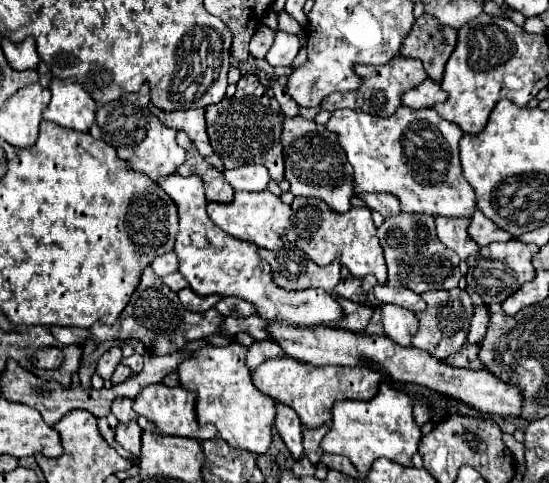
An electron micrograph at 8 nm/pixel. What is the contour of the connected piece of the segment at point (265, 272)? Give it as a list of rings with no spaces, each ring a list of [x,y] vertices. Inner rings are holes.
[[[172,174],[168,178],[158,180],[158,184],[172,196],[178,206],[180,230],[176,236],[174,252],[180,260],[180,274],[188,280],[190,288],[200,294],[218,294],[218,296],[238,296],[250,302],[256,308],[256,314],[264,320],[284,320],[292,326],[324,326],[336,324],[344,318],[344,312],[332,294],[322,288],[306,288],[306,290],[284,290],[274,284],[270,266],[258,256],[258,246],[236,240],[224,234],[216,224],[210,222],[206,214],[206,198],[204,184],[196,176],[180,176]]]

